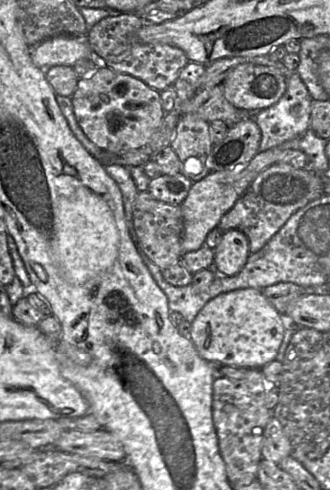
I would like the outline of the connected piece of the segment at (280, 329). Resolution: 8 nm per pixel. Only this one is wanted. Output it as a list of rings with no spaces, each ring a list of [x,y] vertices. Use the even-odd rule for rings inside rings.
[[[244,288],[237,289],[227,293],[223,293],[210,300],[197,314],[194,321],[192,322],[190,340],[194,344],[198,354],[205,361],[217,361],[223,364],[224,366],[233,366],[233,367],[243,367],[243,368],[253,368],[253,369],[261,369],[263,366],[268,364],[269,362],[275,360],[280,345],[283,341],[285,330],[290,327],[292,329],[297,329],[295,327],[295,323],[291,319],[285,319],[283,315],[281,315],[277,309],[267,300],[264,296],[263,292],[259,289],[255,288]]]

